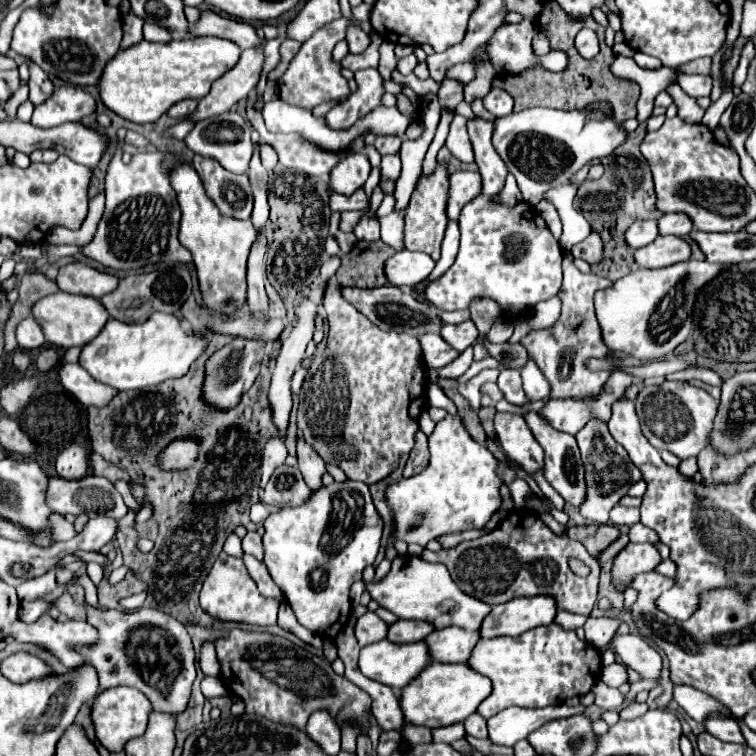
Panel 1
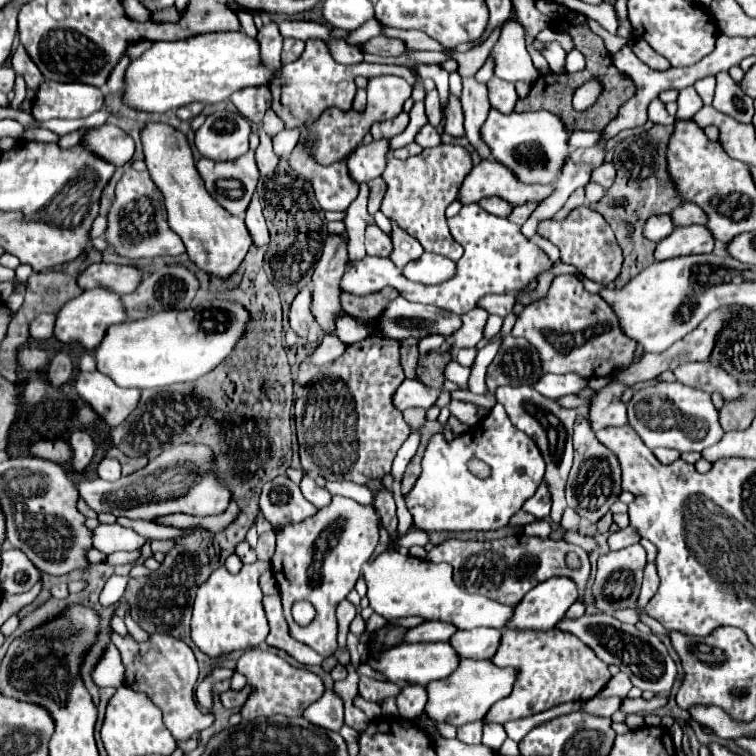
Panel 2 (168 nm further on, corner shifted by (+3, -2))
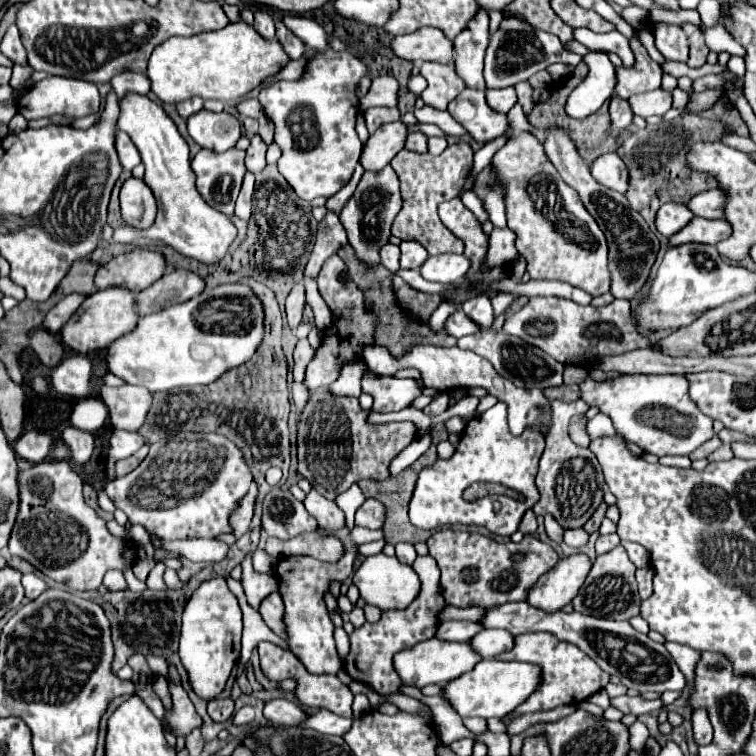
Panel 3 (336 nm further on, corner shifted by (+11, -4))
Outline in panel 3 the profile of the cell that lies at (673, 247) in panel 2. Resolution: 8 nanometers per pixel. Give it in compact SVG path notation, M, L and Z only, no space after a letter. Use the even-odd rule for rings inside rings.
M695 217L693 221L689 221L689 225L685 225L679 233L675 233L671 237L671 245L693 243L693 241L715 245L715 243L723 241L725 237L729 237L731 233L733 233L733 229L729 227L729 221L725 221L725 219Z

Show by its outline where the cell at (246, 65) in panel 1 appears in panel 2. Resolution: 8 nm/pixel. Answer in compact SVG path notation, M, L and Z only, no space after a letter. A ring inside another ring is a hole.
M265 23L263 29L259 29L257 33L257 41L261 47L261 63L265 63L265 67L269 67L269 71L277 73L281 69L281 47L283 47L283 37L279 35L277 23Z

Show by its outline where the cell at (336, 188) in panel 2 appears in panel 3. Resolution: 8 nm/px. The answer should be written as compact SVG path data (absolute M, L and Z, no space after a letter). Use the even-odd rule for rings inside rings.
M327 49L319 53L311 63L303 79L299 81L277 81L271 87L259 91L257 99L263 105L265 115L275 125L275 143L281 147L283 155L279 157L279 173L287 179L299 199L313 201L315 197L333 197L353 175L357 159L361 155L363 143L355 133L355 117L359 111L357 83L367 75L367 67L361 59L349 51Z

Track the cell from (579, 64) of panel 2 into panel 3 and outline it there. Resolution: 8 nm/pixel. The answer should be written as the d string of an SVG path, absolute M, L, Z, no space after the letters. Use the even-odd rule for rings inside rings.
M605 53L585 55L589 75L568 96L565 112L576 119L595 113L607 99L613 97L617 85L615 67Z

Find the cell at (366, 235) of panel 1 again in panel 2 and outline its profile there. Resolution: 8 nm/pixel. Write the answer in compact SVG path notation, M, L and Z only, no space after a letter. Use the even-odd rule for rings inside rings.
M371 225L365 229L365 245L367 245L367 255L387 257L391 253L389 235L383 229L379 229L377 225Z

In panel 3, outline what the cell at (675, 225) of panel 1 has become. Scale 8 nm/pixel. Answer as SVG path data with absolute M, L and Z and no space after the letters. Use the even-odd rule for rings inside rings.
M711 189L711 191L699 193L687 205L697 217L721 219L725 213L725 193L721 193L721 189Z

